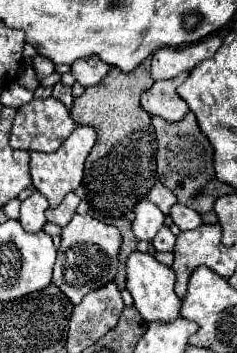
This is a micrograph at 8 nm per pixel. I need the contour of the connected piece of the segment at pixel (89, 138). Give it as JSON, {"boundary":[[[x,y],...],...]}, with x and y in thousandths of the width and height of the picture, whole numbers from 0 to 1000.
{"boundary":[[[321,357],[321,368],[287,385],[287,397],[219,436],[186,431],[135,431],[127,453],[127,487],[135,487],[135,521],[152,527],[160,544],[177,544],[211,584],[245,584],[287,544],[312,544],[354,499],[354,459],[371,431],[388,425],[405,402],[405,368],[388,357]]]}

